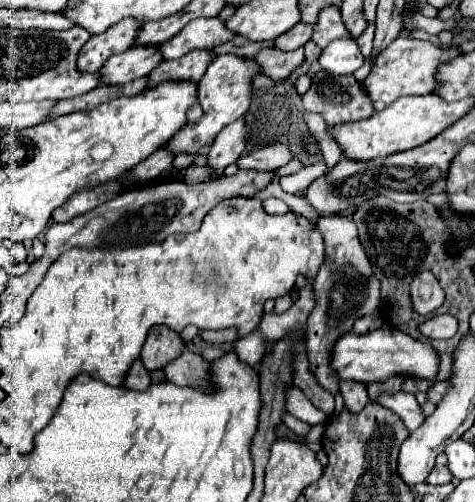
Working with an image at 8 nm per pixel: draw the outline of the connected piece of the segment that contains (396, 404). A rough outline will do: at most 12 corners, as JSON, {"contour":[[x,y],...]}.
{"contour":[[413,393],[385,395],[381,405],[395,411],[409,431],[425,423]]}

